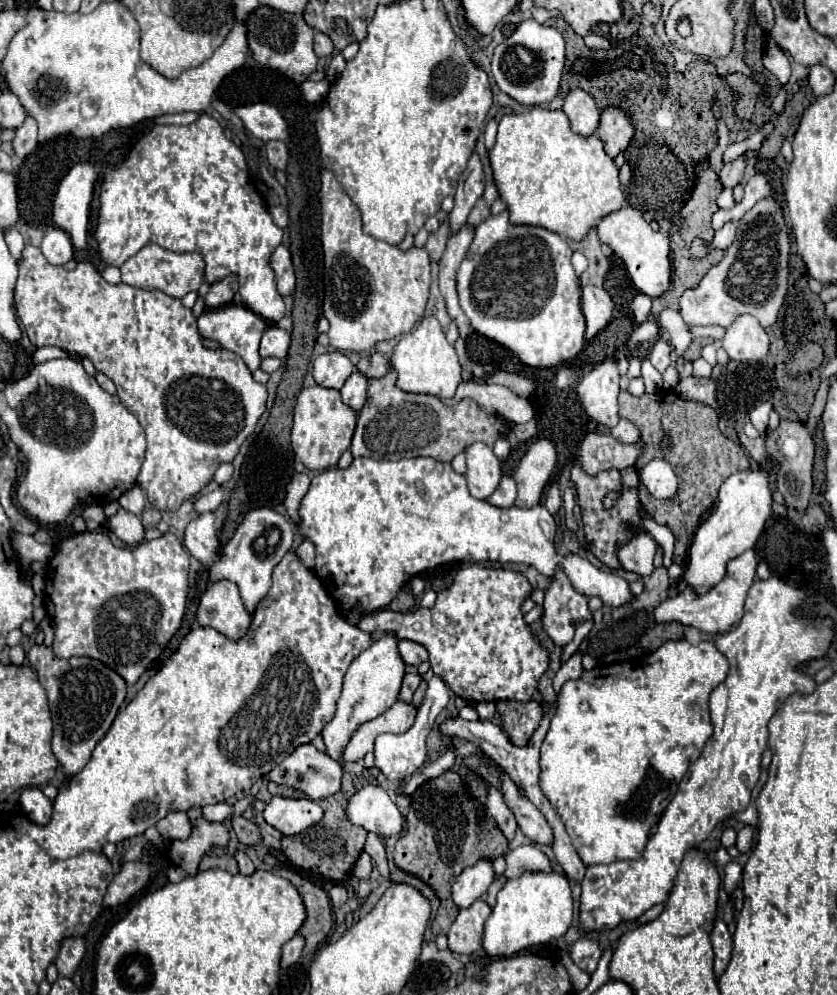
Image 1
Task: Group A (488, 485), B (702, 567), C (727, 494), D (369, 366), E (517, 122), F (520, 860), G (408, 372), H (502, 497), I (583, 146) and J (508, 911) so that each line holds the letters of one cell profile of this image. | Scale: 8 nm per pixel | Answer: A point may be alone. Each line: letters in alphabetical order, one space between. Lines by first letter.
A
B C
D
E I
F
G
H
J

